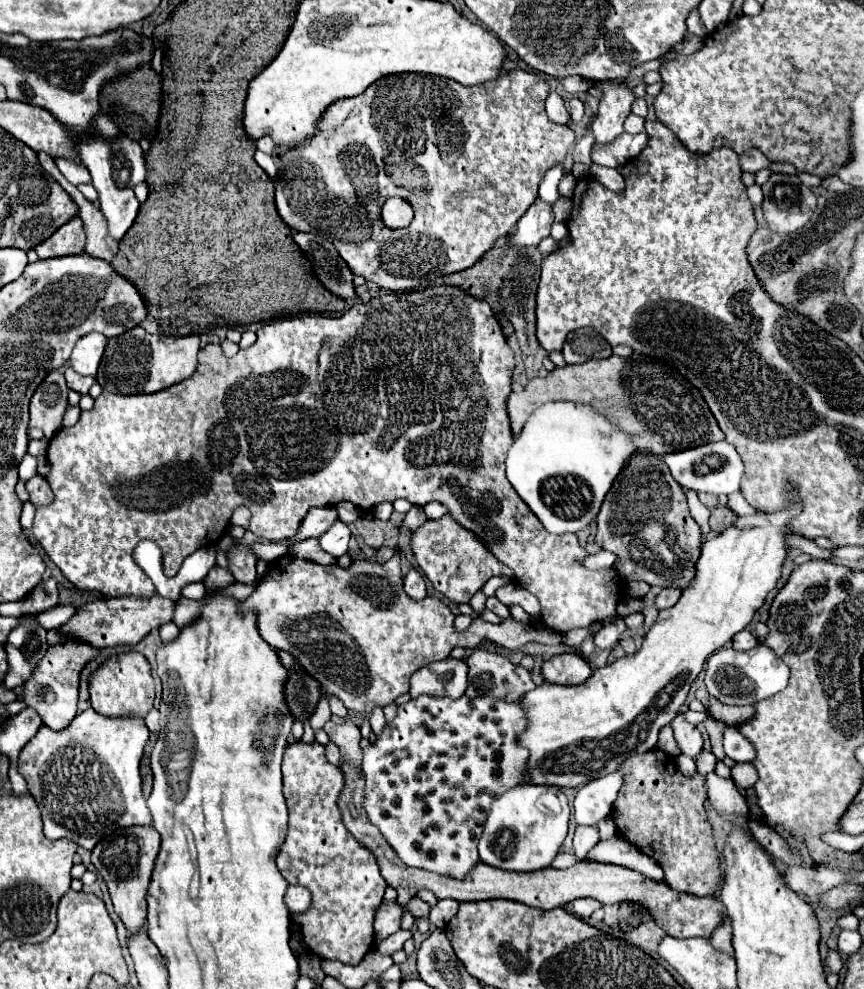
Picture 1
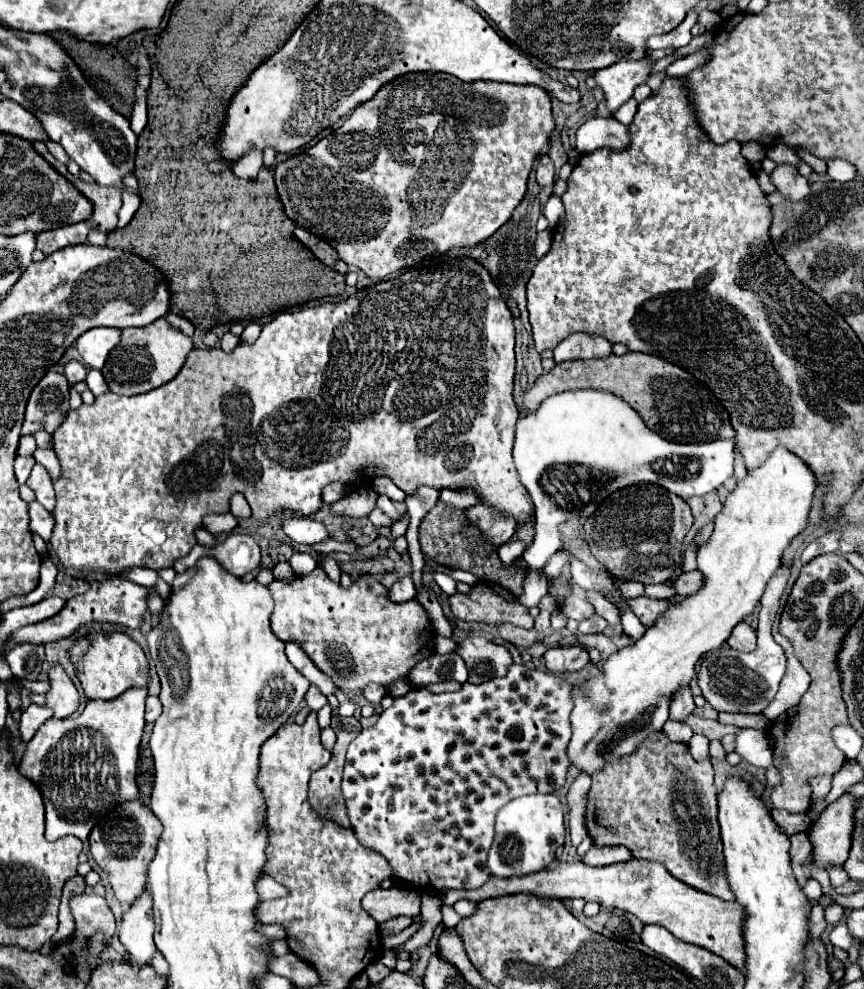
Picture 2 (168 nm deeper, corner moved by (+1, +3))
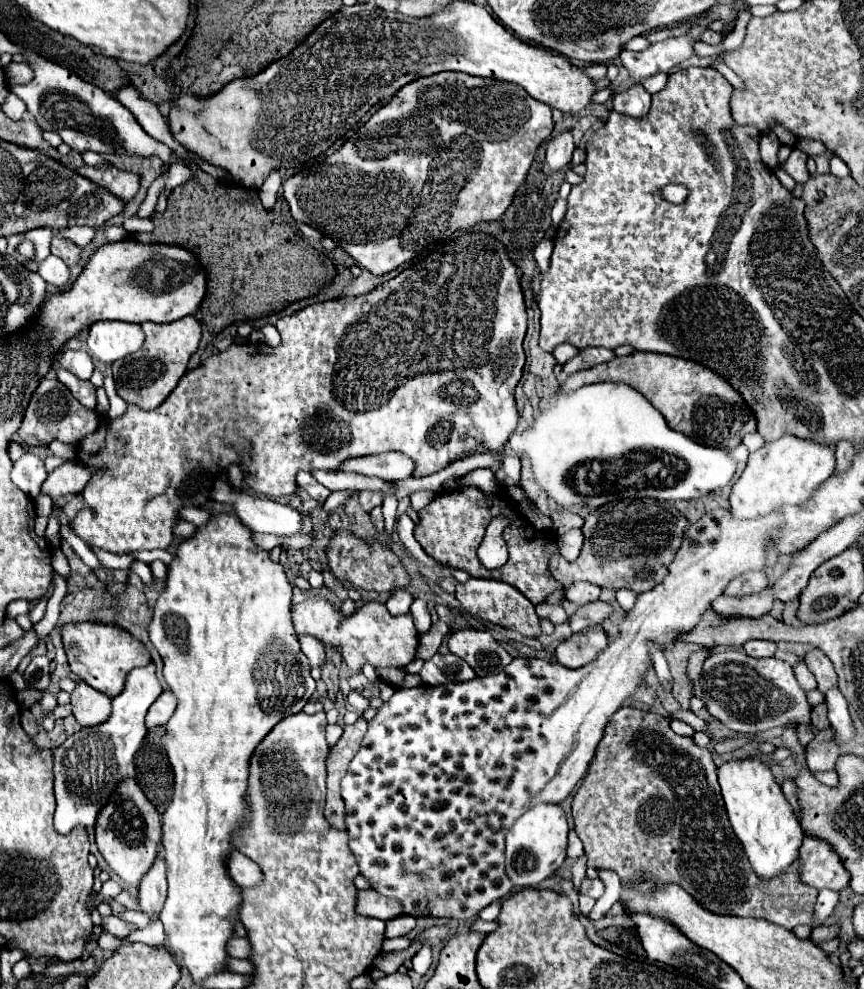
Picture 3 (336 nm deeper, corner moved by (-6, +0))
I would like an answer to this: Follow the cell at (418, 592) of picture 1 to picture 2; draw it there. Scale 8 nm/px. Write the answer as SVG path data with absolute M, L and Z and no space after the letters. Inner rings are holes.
M405 574L401 576L391 588L389 588L389 596L395 600L395 602L407 602L411 598L415 598L415 584L413 584L413 578L411 574Z

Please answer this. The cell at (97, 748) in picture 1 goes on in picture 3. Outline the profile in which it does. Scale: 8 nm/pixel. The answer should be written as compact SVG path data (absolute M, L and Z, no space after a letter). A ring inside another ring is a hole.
M148 663L144 667L132 669L126 677L126 685L122 695L116 695L112 699L112 715L106 723L98 725L98 727L86 727L80 729L78 733L74 733L72 737L68 737L60 747L54 749L54 793L56 793L56 815L54 815L54 827L58 829L58 833L66 835L74 825L82 823L86 827L96 823L96 815L102 809L102 803L106 803L108 795L114 793L114 787L118 787L118 783L126 777L136 777L134 771L134 753L140 749L142 739L146 735L146 725L144 725L144 717L146 711L150 709L150 705L158 699L158 695L162 693L162 685L156 677L154 671L154 663Z

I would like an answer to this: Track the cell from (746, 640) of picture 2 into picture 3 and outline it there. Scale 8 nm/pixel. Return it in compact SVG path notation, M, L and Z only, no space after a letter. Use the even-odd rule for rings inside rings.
M746 641L744 651L750 657L772 657L776 653L776 643L774 641Z

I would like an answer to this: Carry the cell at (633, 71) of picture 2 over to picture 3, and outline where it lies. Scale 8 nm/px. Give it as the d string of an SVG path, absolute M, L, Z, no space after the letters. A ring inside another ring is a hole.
M690 35L680 37L668 37L660 43L648 45L644 51L623 50L620 53L622 67L630 71L630 77L634 83L640 83L642 77L660 73L660 71L672 71L678 63L690 59L694 51L694 39Z

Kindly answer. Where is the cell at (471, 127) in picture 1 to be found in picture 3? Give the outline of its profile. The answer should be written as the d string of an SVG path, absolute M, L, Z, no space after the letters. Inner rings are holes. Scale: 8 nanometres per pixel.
M458 71L436 73L436 75L422 77L422 79L416 79L414 83L404 85L392 97L392 101L388 105L378 109L370 117L370 121L362 129L358 129L356 135L348 143L344 143L344 147L338 153L330 155L326 161L322 161L314 169L306 171L306 173L298 173L298 175L290 177L288 181L284 181L282 197L286 199L294 221L300 221L300 223L306 223L306 225L318 229L322 235L334 239L344 251L348 251L348 255L352 255L360 267L372 271L374 275L384 275L384 273L396 269L398 265L412 261L430 245L444 241L458 231L470 231L480 221L498 219L502 215L502 211L506 211L506 207L512 203L514 191L520 187L520 183L524 183L526 169L530 169L530 163L536 155L538 145L550 137L552 127L554 127L552 109L548 105L532 99L522 87L518 87L514 83L494 81L494 79L486 79L486 77L474 77L474 75L458 73Z

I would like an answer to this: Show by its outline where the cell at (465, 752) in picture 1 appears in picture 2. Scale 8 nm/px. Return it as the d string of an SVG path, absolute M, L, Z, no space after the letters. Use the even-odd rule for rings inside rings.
M511 664L507 676L489 680L487 684L463 684L459 692L447 692L447 694L433 694L427 688L411 688L405 696L395 698L393 706L383 710L377 724L361 730L361 734L351 742L347 750L347 762L345 762L345 772L343 772L343 796L347 804L347 812L351 818L351 826L355 834L359 836L361 844L367 844L367 848L377 850L383 854L393 868L393 874L409 882L407 886L427 892L427 894L439 894L443 888L459 888L459 890L469 890L469 888L479 888L485 884L491 876L487 868L487 848L491 846L493 840L493 824L495 824L495 814L503 804L509 800L523 796L523 794L535 794L535 792L555 792L557 788L563 786L565 774L567 774L567 740L571 738L571 724L569 724L569 714L571 714L571 684L553 676L545 674L539 670L529 670L525 664Z

